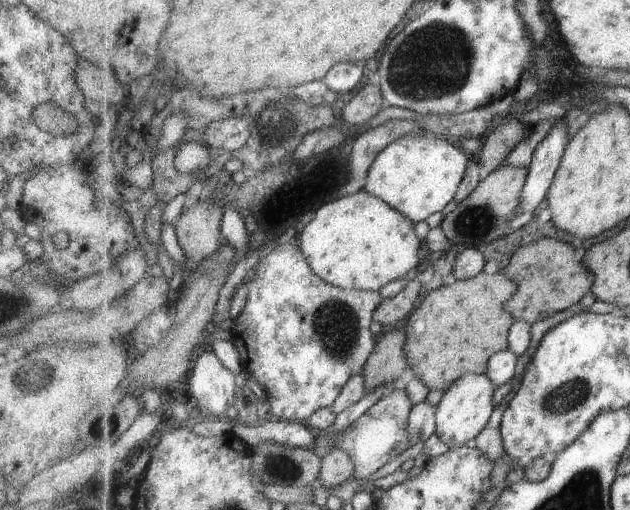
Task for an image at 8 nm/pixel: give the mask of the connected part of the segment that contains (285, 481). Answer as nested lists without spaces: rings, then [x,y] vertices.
[[[263,441],[251,452],[253,478],[259,475],[265,486],[301,488],[319,482],[324,460],[312,450]]]

